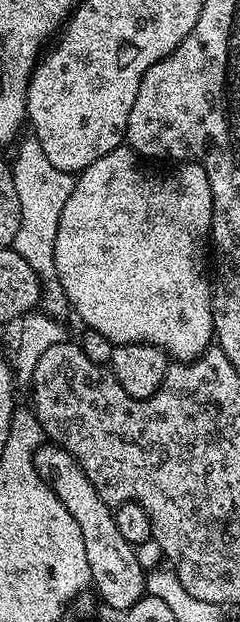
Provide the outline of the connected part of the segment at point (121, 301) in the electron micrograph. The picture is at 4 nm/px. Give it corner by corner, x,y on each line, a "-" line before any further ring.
123,146
104,154
104,158
96,158
92,166
77,173
72,194
68,194
68,202
60,214
60,230
56,230
56,274
64,294
70,299
73,315
78,315
86,328
104,334
104,338
115,344
151,344
165,350
166,355
175,361
197,360
215,339
214,315
210,305
212,280
208,275
208,245
212,240
214,207
208,174
205,165
200,162
179,163
171,172
153,172
142,163
144,160
139,153
129,146

